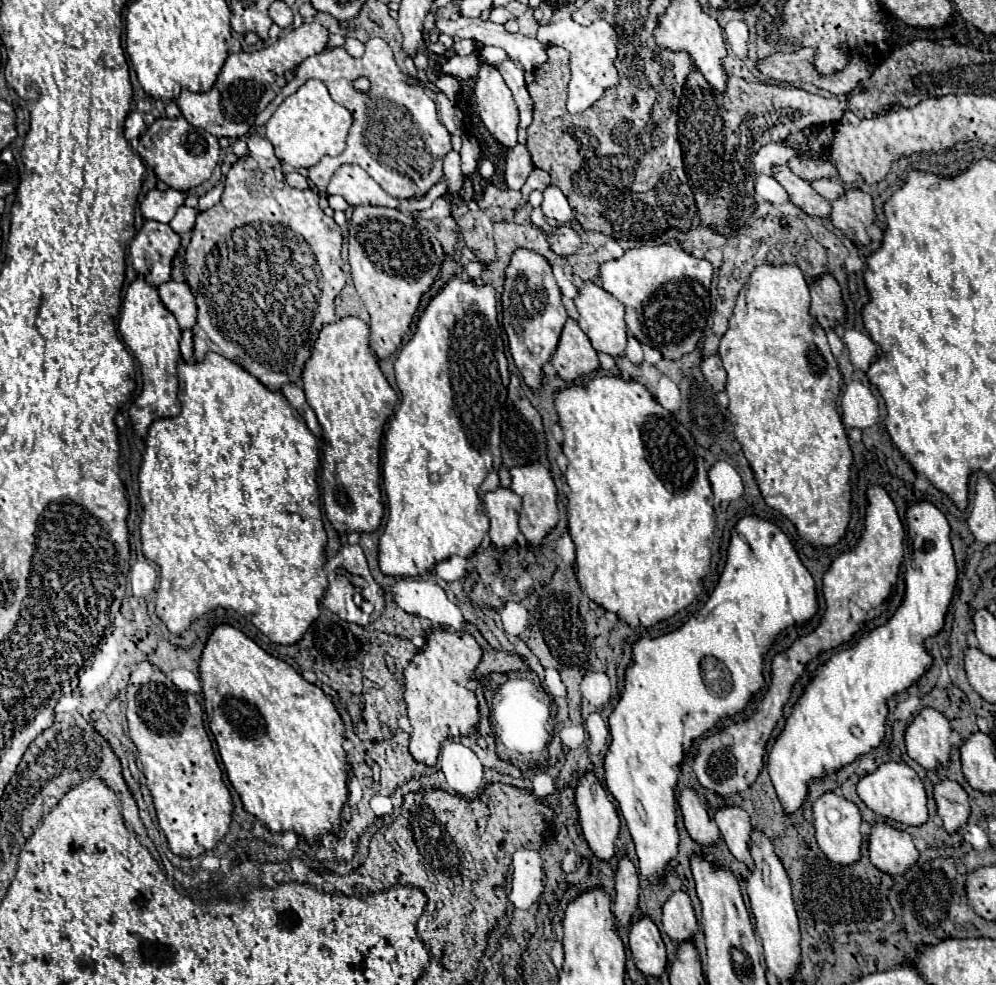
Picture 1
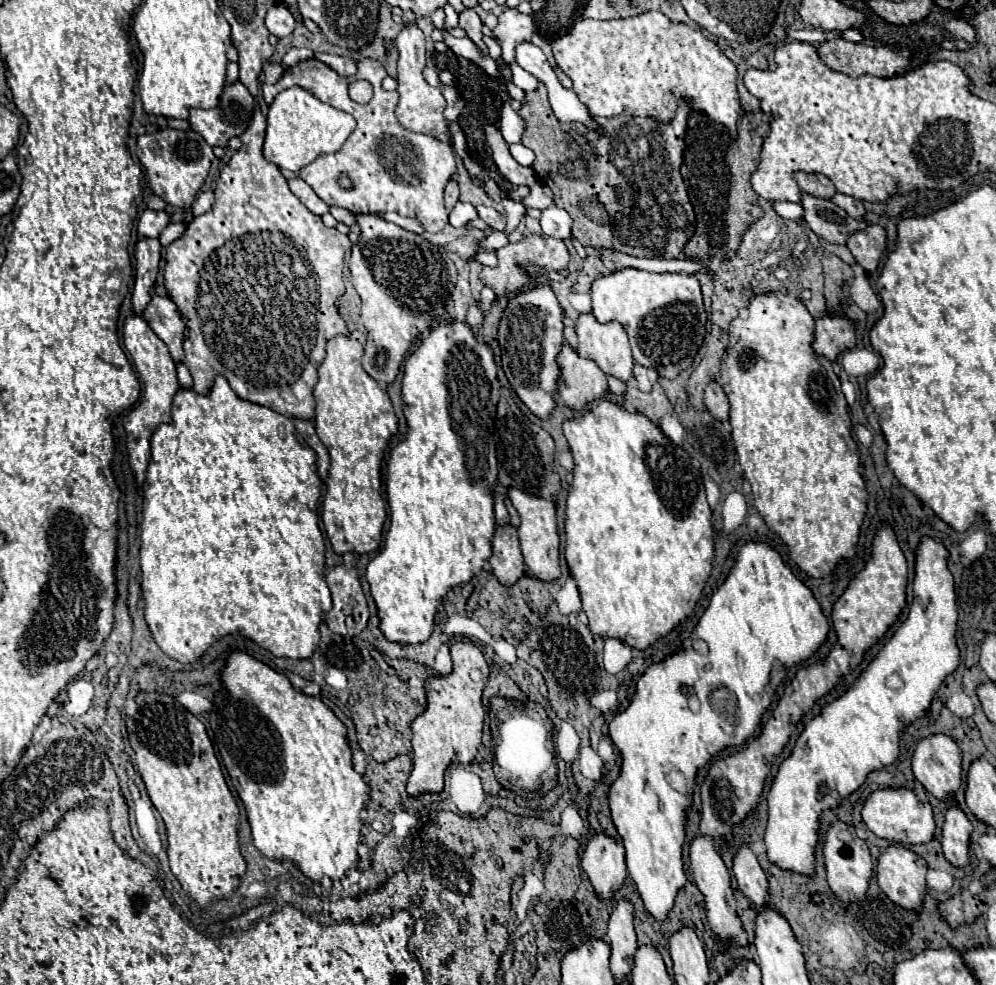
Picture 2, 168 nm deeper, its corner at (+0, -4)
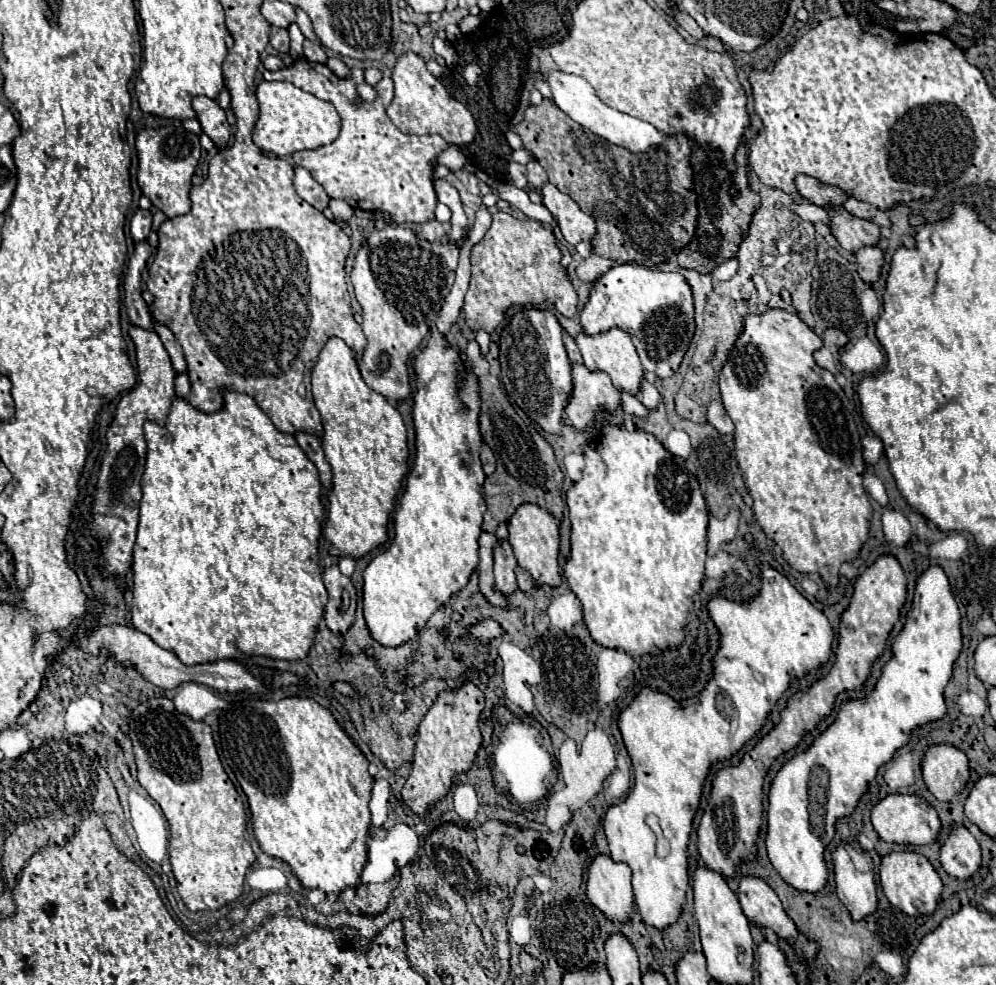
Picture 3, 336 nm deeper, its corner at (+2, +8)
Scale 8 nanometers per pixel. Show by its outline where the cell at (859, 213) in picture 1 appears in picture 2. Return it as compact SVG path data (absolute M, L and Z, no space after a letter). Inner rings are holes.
M871 224L865 232L857 232L857 236L849 238L847 248L855 256L855 262L865 270L865 272L875 272L879 268L879 260L885 252L887 246L887 236L881 226Z

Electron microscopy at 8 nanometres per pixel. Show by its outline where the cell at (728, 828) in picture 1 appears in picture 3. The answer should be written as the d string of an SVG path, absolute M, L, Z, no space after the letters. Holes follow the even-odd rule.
M743 876L739 882L739 902L749 922L773 928L779 936L791 938L797 948L797 954L805 956L807 960L817 954L819 946L797 932L793 920L787 918L781 900L765 880L757 876Z

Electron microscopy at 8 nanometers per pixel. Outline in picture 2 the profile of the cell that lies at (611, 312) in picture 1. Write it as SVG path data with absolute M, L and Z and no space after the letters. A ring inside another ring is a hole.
M581 314L577 320L579 354L593 360L607 376L627 382L633 376L633 356L627 332L617 322L597 324L593 314Z

